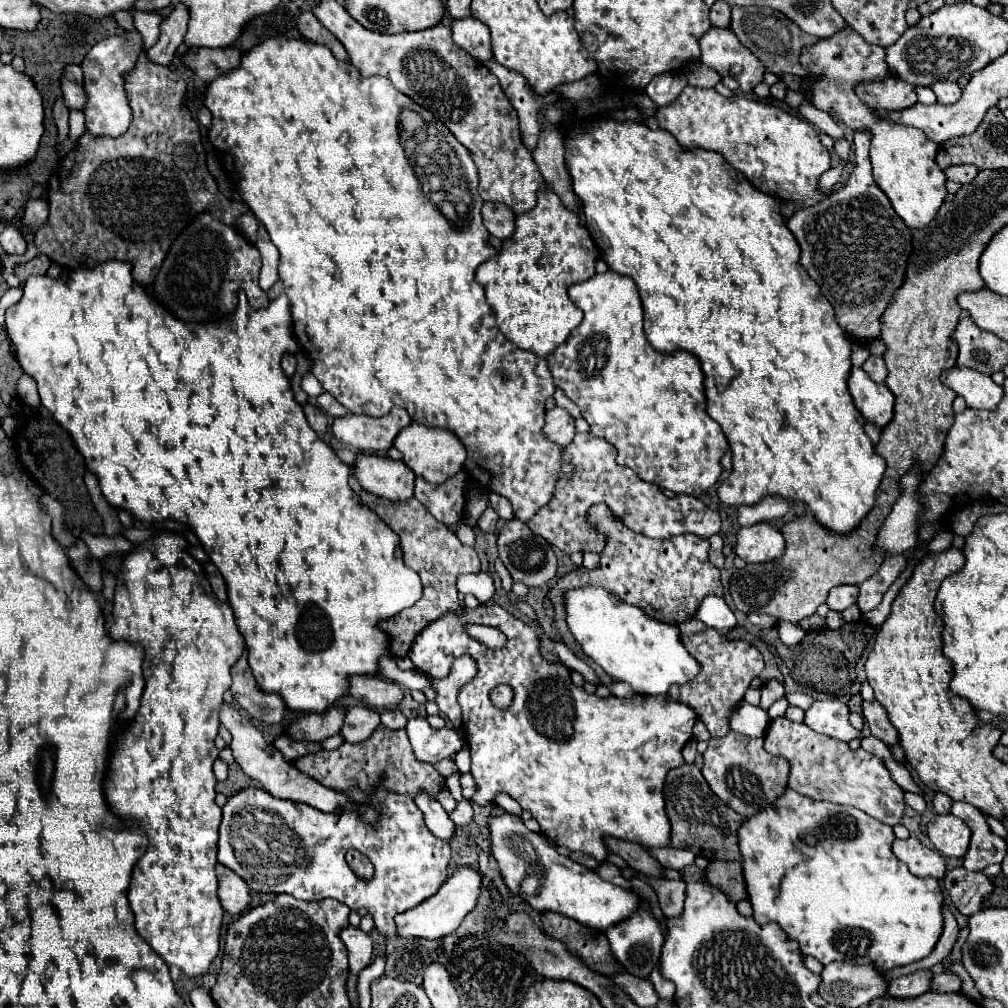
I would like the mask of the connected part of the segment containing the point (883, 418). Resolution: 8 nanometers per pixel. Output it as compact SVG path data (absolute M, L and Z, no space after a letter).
M854 367L848 377L848 389L862 417L882 429L894 415L894 395L886 385L874 383L864 369Z

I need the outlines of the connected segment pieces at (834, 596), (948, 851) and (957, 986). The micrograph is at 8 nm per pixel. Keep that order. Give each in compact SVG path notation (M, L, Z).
M838 585L828 593L826 605L834 611L844 611L846 607L854 605L858 599L858 587L856 585Z
M938 815L928 823L928 839L944 857L964 857L970 843L970 829L954 815Z
M944 971L932 979L932 991L954 991L954 993L958 991L960 993L960 989L962 989L962 981L954 973Z

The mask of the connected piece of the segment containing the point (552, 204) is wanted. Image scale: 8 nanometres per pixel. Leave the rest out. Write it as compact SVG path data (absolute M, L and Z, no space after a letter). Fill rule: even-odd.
M538 191L536 207L516 217L512 239L506 239L502 251L476 269L476 281L486 289L500 331L520 349L548 357L580 325L582 311L570 301L568 287L590 279L598 257L578 215L568 211L556 193Z

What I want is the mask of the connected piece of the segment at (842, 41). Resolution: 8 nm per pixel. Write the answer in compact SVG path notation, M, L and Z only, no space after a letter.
M844 27L844 33L836 37L818 39L816 45L802 49L800 63L806 69L802 91L812 91L812 105L832 115L832 119L844 123L852 131L868 131L870 137L870 163L876 185L888 195L894 211L904 219L910 229L926 227L938 213L946 197L946 175L936 165L938 145L930 141L920 129L906 127L888 119L882 119L878 111L860 101L854 87L860 83L884 81L888 65L884 61L884 49L866 43L856 31Z

